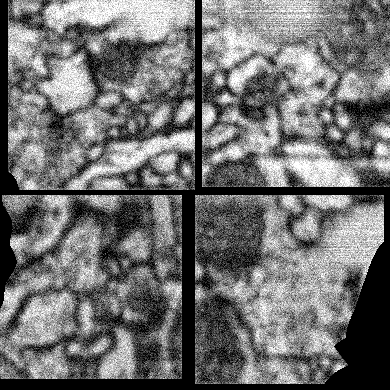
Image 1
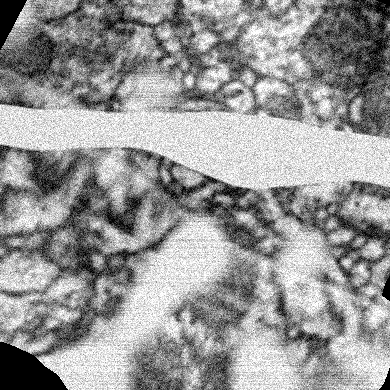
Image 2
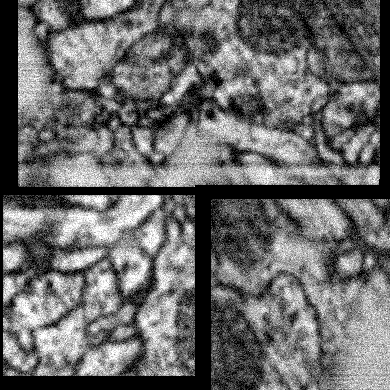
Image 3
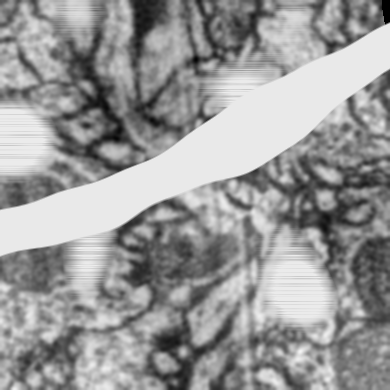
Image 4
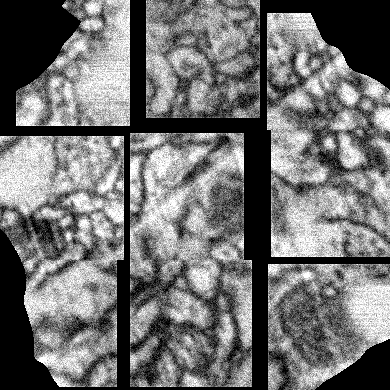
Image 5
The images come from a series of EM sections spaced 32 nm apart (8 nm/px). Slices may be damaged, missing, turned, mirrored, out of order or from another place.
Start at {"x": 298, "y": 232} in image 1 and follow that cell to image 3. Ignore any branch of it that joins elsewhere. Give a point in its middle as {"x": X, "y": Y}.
{"x": 350, "y": 266}

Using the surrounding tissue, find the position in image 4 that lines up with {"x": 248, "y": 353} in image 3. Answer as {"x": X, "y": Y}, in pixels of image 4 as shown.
{"x": 40, "y": 274}

